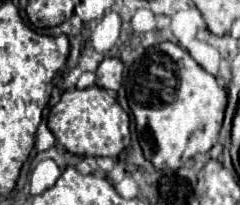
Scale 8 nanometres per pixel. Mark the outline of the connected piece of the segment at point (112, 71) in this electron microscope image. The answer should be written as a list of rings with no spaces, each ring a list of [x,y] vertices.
[[[105,58],[95,74],[97,74],[97,86],[107,90],[119,90],[123,76],[123,62],[119,58]]]

